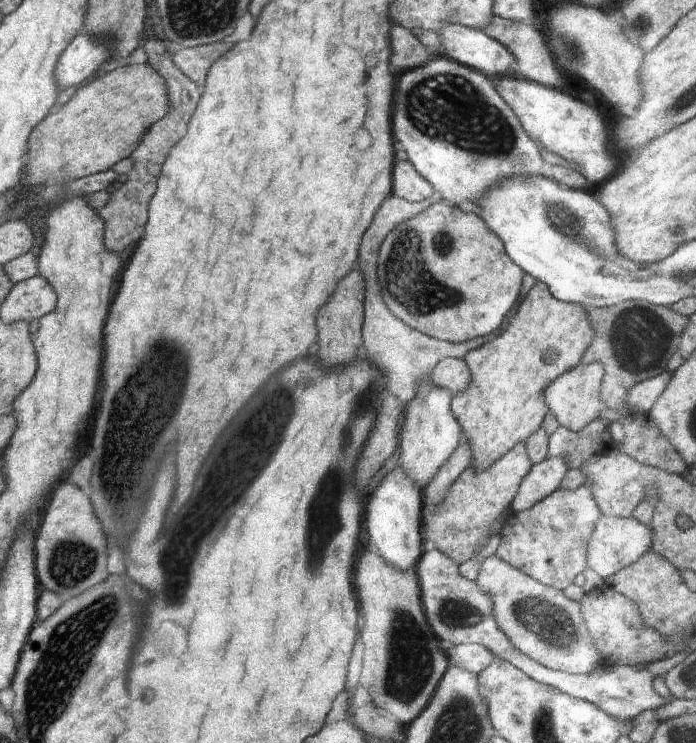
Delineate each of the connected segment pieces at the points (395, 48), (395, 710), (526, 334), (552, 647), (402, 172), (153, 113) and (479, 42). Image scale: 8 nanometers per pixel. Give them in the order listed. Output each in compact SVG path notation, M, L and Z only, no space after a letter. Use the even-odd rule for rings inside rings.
M392 24L389 30L391 40L390 72L400 74L405 70L424 64L432 56L424 48L422 42L412 34L410 29ZM398 66L398 72L396 72Z
M368 540L368 544L358 554L354 582L356 582L358 602L360 602L360 616L362 616L360 640L364 646L360 686L367 690L377 707L384 708L386 712L392 714L392 718L407 727L428 706L440 679L450 665L446 651L439 645L439 640L435 637L422 610L417 570L403 571L387 565L377 546L372 540Z
M537 281L528 296L522 300L516 316L510 320L506 330L492 342L486 342L476 350L469 350L470 354L466 353L466 358L463 359L472 372L472 382L468 383L464 392L452 394L451 409L462 426L462 432L468 436L466 442L470 442L473 452L472 467L485 469L490 466L515 444L525 442L542 424L549 411L548 405L544 402L544 388L550 386L559 374L581 362L594 337L588 308L554 298L549 286Z
M495 554L484 559L473 581L490 597L496 624L530 660L555 671L583 675L604 664L583 622L578 603L566 598L562 591L544 586Z
M410 161L396 162L392 172L392 194L410 202L422 202L435 194L433 188L416 172Z
M148 63L125 65L112 71L92 76L63 105L50 113L31 134L29 142L28 184L46 184L52 180L58 184L111 169L116 162L128 158L139 145L149 128L169 113L167 84Z
M446 23L441 26L438 36L443 46L443 52L448 58L480 71L491 80L515 71L513 55L501 42L490 38L480 28L475 29L458 23Z

